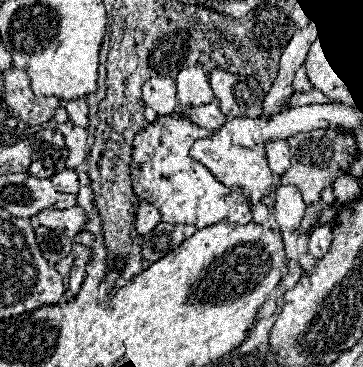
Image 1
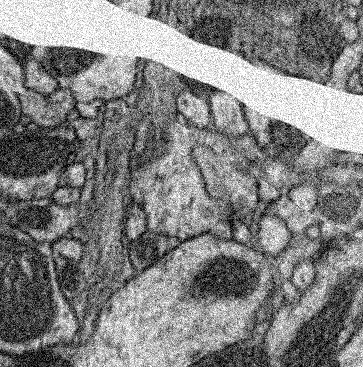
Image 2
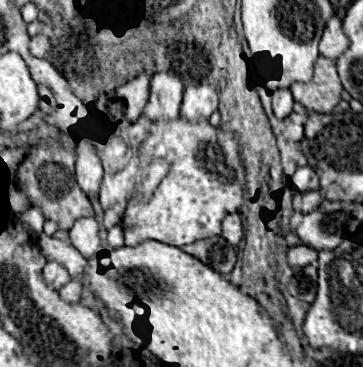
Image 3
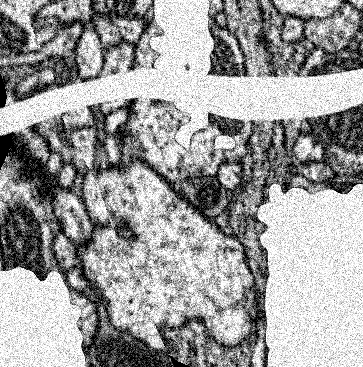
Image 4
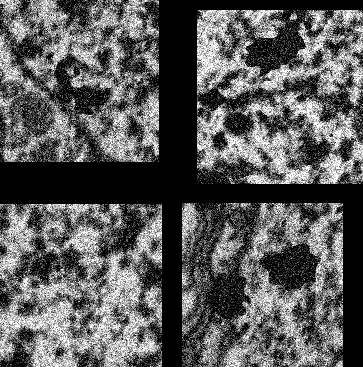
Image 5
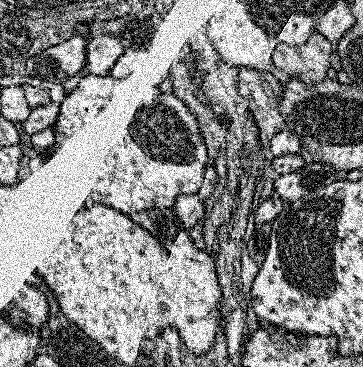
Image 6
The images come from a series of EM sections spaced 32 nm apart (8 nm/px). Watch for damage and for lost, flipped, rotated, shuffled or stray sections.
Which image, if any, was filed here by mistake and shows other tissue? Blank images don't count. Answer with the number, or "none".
5

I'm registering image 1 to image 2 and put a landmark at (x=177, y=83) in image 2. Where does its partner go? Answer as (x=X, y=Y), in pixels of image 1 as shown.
(x=143, y=70)

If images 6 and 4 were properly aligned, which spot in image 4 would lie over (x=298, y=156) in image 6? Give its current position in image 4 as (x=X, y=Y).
(x=326, y=166)

